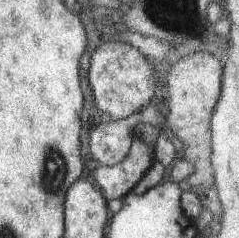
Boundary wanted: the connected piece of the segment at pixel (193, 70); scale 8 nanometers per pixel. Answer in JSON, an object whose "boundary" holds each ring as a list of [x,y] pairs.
{"boundary":[[[194,53],[174,63],[162,64],[168,85],[168,115],[165,117],[165,128],[168,134],[175,136],[184,144],[179,158],[192,164],[194,173],[190,175],[188,184],[198,185],[195,193],[202,193],[205,188],[214,185],[214,169],[211,165],[211,118],[220,98],[222,90],[222,65],[208,53]]]}

